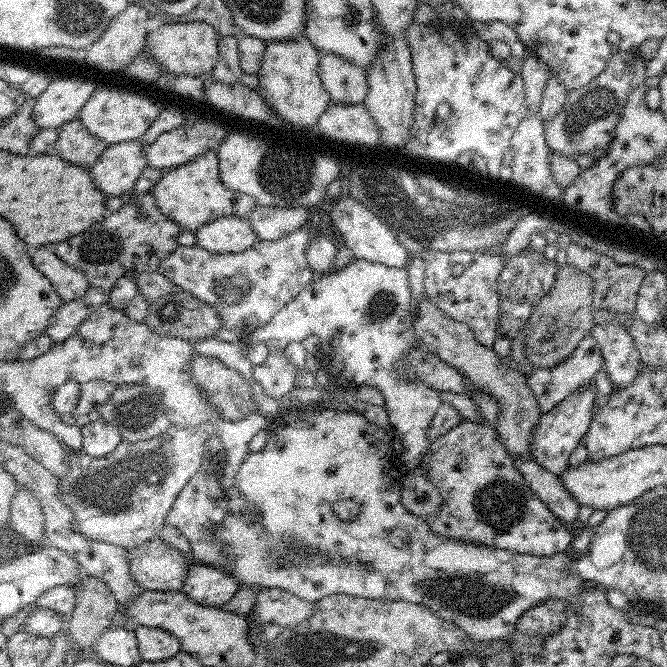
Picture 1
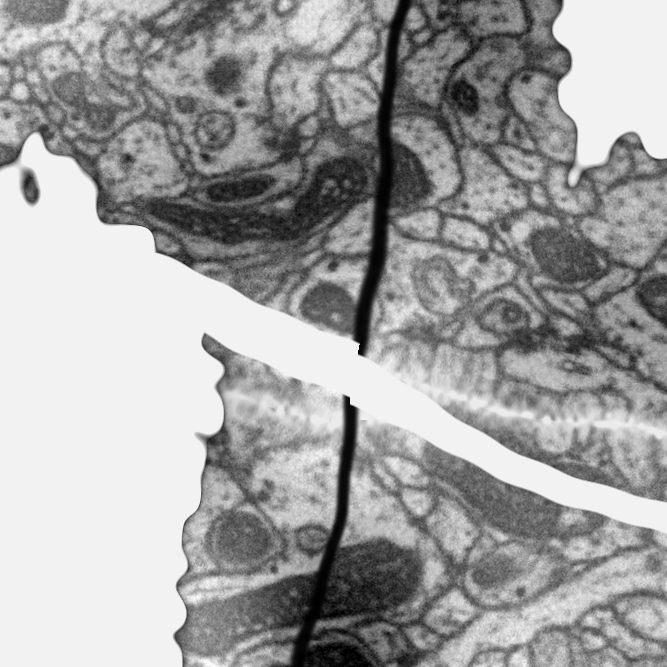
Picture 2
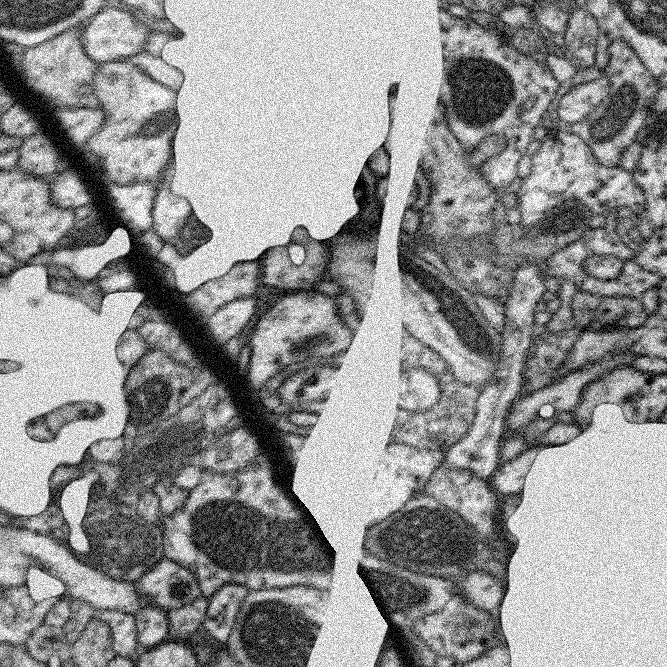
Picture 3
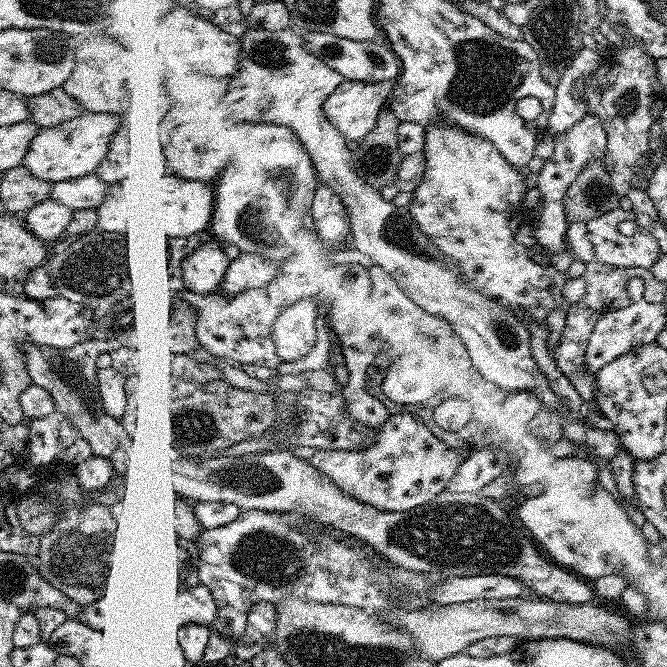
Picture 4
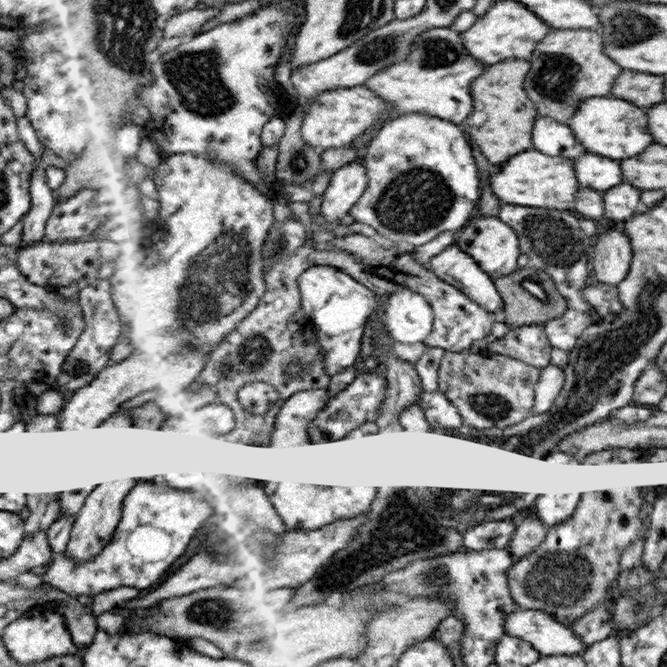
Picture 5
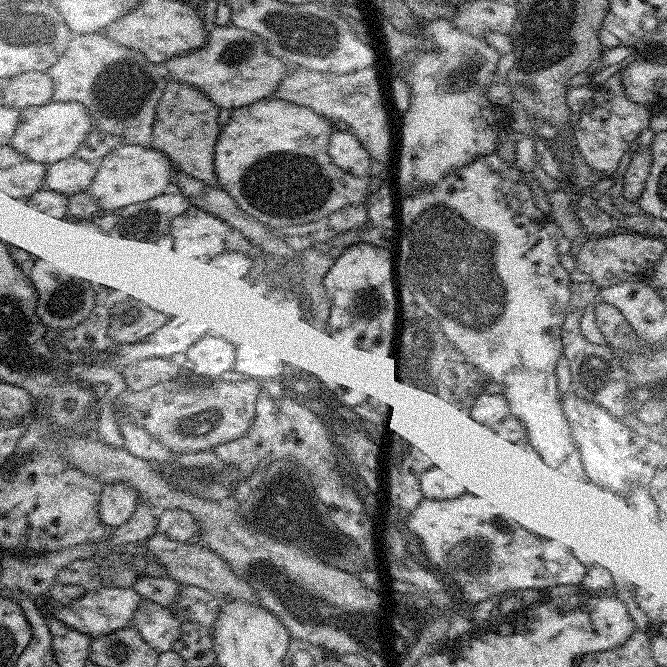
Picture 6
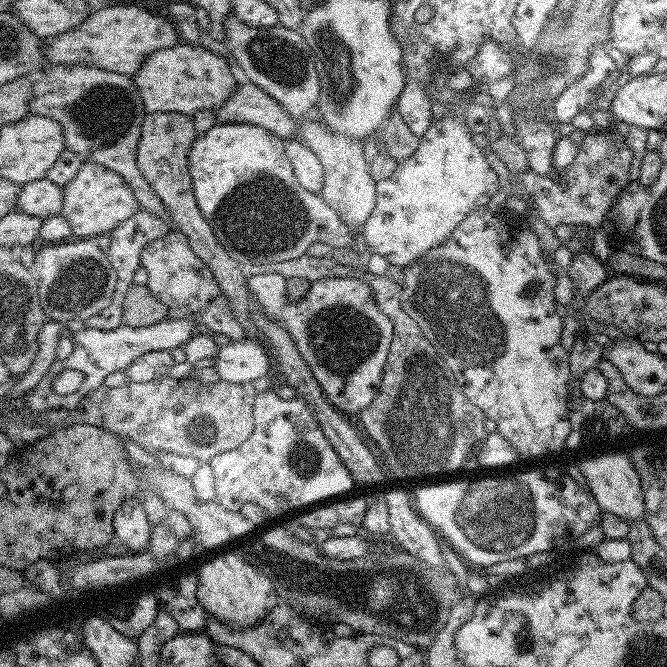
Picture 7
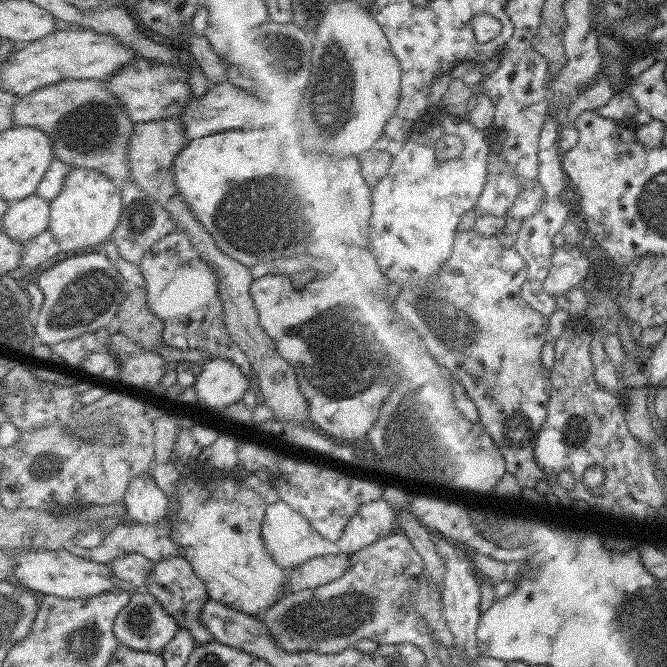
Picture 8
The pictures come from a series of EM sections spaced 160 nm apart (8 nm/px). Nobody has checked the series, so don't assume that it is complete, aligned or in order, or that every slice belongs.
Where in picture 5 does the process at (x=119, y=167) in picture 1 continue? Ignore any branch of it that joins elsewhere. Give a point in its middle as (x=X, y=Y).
(x=621, y=201)

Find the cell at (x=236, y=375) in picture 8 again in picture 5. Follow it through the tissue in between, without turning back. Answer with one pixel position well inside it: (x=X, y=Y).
(x=407, y=317)

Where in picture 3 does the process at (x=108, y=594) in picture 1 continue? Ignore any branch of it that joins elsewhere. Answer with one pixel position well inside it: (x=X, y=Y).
(x=94, y=652)

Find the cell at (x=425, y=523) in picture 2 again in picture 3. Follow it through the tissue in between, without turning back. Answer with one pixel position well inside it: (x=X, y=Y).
(x=172, y=498)

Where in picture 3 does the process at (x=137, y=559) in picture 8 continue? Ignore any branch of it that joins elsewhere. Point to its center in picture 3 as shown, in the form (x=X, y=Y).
(x=153, y=626)

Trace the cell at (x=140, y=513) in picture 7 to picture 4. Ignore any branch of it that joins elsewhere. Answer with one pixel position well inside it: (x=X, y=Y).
(x=94, y=472)

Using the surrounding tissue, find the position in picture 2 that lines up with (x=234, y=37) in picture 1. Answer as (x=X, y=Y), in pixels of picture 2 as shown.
(x=427, y=6)

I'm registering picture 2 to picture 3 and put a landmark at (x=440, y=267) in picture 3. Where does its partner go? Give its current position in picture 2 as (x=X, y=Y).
(x=257, y=240)

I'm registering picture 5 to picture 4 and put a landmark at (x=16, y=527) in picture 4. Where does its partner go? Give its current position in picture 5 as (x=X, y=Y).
(x=635, y=551)

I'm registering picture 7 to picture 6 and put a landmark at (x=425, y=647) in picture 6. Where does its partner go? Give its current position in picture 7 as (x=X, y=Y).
(x=452, y=608)

